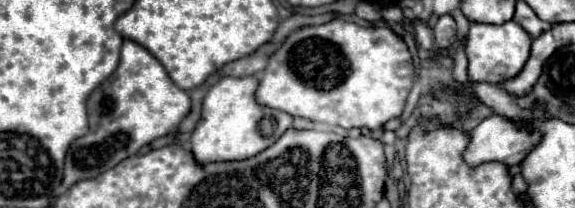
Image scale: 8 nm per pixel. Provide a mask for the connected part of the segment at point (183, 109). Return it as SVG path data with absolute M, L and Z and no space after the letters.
M123 41L121 63L109 79L111 81L103 81L93 91L95 97L89 97L89 133L73 141L67 151L63 167L65 189L79 183L79 179L93 179L109 171L153 139L177 131L181 119L191 109L189 95L179 89L163 65L135 41Z

